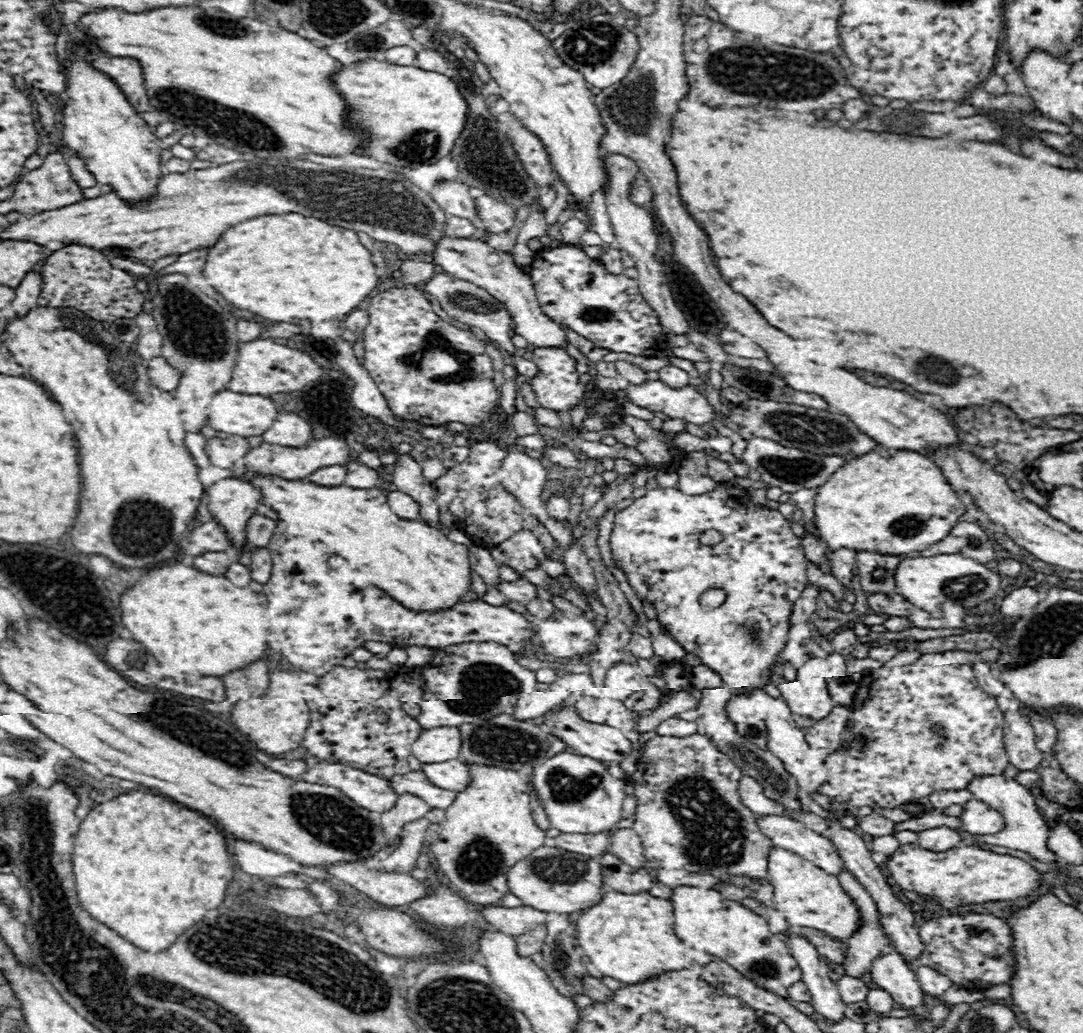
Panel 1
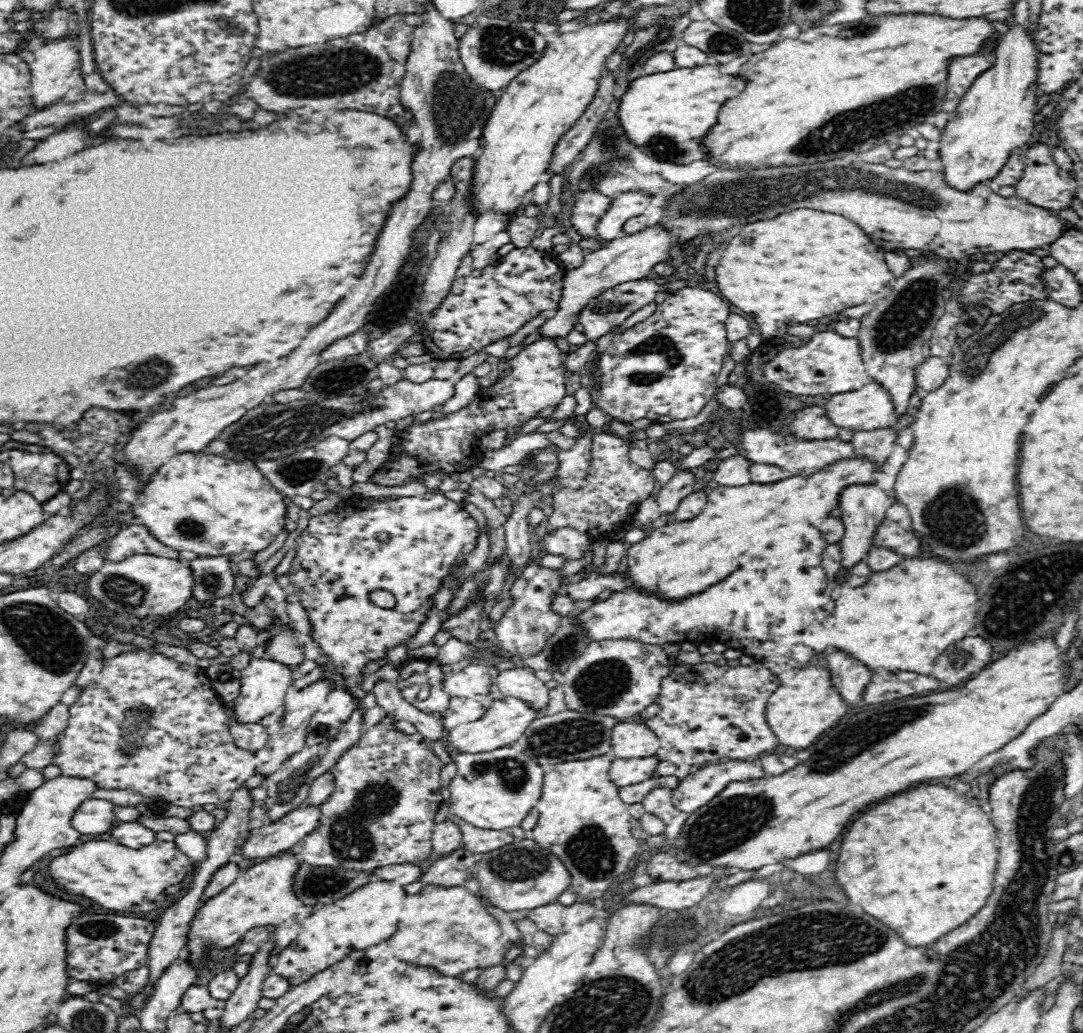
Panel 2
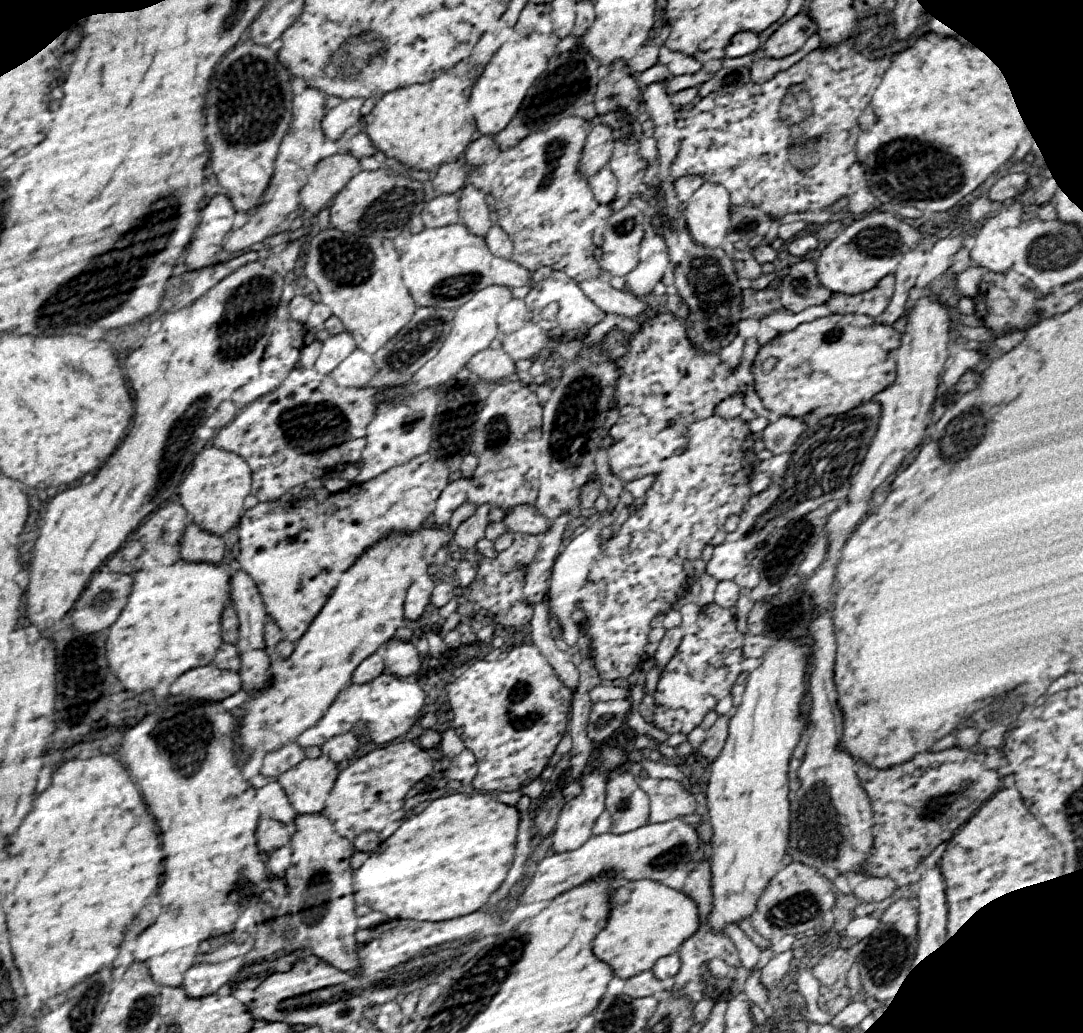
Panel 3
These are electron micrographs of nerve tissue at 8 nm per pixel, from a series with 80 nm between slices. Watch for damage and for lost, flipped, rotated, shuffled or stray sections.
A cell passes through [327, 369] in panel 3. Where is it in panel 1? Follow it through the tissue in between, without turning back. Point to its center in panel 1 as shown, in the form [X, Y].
[453, 776]

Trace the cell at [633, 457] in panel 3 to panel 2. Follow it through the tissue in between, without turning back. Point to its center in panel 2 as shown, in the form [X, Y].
[405, 547]

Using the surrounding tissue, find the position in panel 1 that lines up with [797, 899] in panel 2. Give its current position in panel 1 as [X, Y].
[274, 900]

